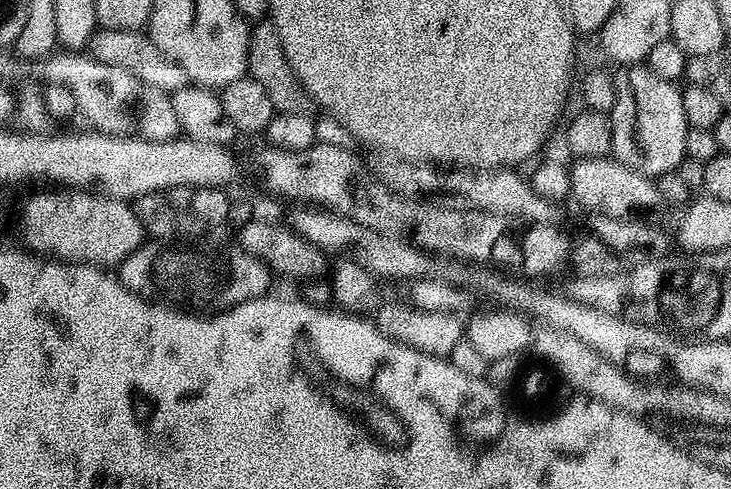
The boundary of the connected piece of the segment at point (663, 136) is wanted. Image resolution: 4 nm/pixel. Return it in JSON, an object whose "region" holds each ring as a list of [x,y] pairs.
{"region":[[[643,63],[621,67],[614,79],[616,101],[610,113],[612,156],[644,176],[655,178],[675,172],[684,161],[689,129],[686,110],[682,110],[681,89],[671,80],[658,78]]]}

